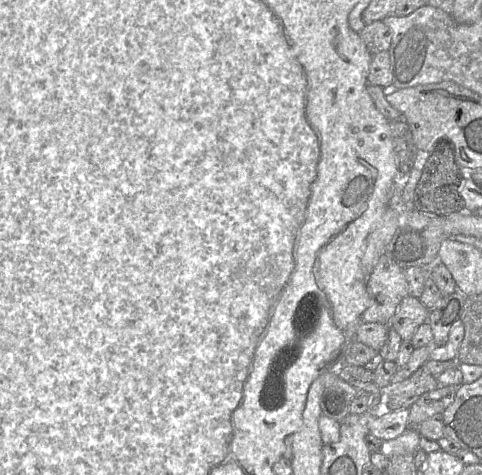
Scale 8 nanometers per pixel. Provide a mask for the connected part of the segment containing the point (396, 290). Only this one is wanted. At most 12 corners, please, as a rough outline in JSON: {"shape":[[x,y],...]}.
{"shape":[[383,254],[367,277],[362,322],[389,325],[409,295],[404,269]]}

